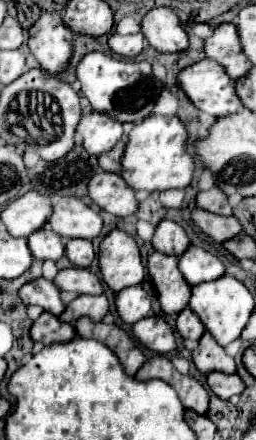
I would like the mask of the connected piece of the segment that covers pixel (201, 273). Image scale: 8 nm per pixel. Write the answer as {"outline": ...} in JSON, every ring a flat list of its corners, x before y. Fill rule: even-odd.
{"outline":[[189,246,185,250,185,254,179,258,179,270,191,286,217,280,225,274,223,262,201,246]]}

